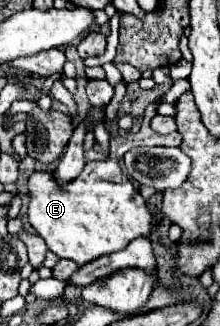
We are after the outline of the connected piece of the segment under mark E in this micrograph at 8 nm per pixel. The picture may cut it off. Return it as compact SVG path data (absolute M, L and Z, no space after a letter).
M142 123L138 133L110 133L110 155L106 161L86 163L80 177L68 183L64 189L48 173L32 173L30 185L30 207L28 219L36 233L46 241L48 249L60 259L72 259L78 265L86 265L100 255L124 249L132 239L150 237L154 215L146 207L142 195L132 187L128 177L120 169L120 159L126 151L138 145L158 147L170 145L180 147L182 137L178 133L158 135L152 131L150 123Z

